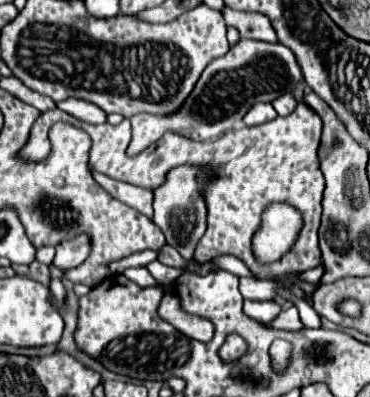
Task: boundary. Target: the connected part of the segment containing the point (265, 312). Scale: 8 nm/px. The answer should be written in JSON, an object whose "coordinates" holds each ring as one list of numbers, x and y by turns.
{"coordinates":[[244,300,244,314,250,316,256,322,268,324,270,320,274,320,280,312,280,306,276,302,252,302,252,300]]}

